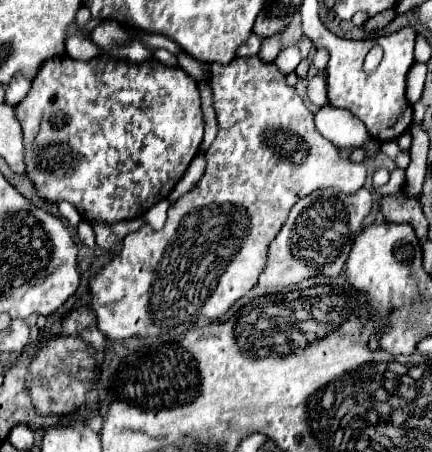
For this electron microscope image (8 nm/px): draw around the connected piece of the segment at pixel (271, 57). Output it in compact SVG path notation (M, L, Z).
M273 34L271 38L263 40L261 50L259 50L259 58L269 64L269 62L277 60L279 52L281 52L281 34Z

